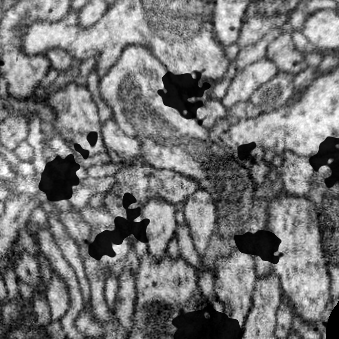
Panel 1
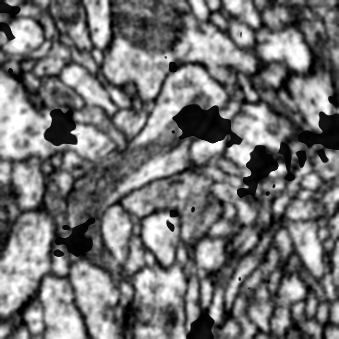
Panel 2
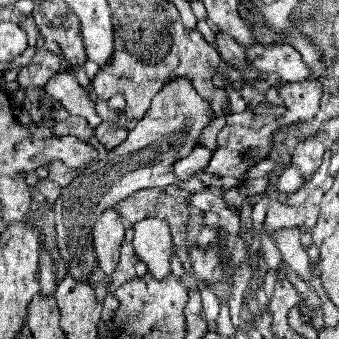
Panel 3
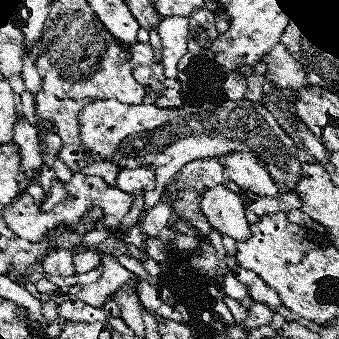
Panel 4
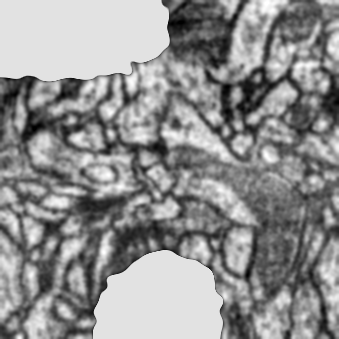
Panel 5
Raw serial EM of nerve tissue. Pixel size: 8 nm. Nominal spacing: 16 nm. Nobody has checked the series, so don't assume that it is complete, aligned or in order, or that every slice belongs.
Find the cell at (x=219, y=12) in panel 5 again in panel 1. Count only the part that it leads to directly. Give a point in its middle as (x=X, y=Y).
(x=172, y=16)

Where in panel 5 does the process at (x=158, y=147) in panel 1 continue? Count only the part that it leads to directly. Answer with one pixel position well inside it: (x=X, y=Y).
(x=204, y=168)

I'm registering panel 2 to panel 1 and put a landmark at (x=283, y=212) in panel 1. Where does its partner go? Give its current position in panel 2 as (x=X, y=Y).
(x=43, y=226)

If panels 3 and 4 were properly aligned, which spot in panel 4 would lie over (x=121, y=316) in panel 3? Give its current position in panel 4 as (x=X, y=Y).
(x=297, y=231)

